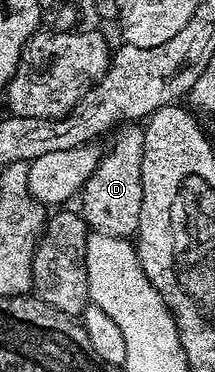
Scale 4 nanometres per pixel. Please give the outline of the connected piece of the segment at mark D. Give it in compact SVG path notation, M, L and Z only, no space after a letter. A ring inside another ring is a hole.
M115 148L110 155L104 155L86 183L82 196L84 208L91 210L87 214L87 220L97 231L109 232L113 236L138 233L144 198L142 155L131 148Z

